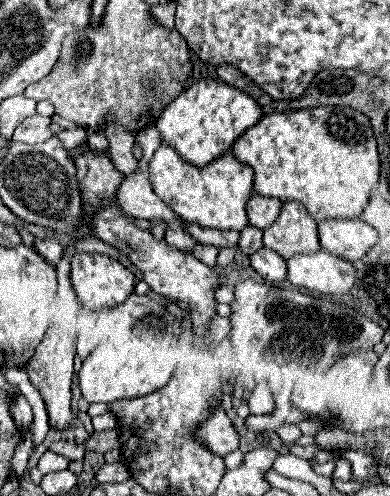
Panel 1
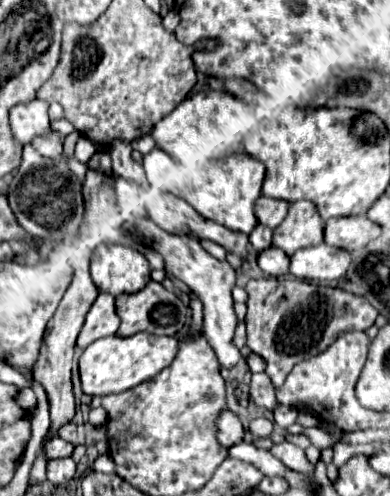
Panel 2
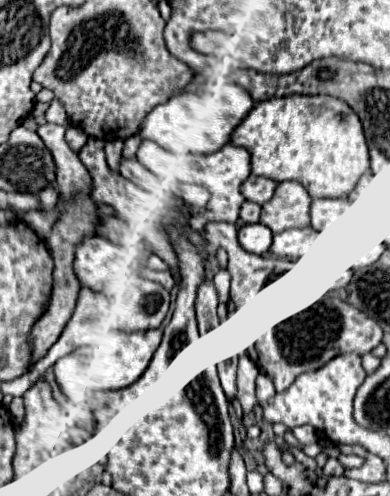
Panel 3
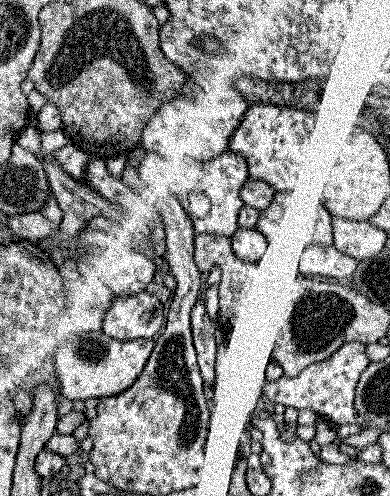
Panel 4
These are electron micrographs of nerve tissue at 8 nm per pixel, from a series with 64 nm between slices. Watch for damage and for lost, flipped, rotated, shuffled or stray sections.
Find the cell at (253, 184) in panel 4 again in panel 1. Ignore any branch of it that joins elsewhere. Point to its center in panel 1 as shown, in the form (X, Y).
(262, 212)

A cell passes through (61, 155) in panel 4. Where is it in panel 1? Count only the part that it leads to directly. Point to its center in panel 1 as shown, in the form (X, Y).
(75, 138)

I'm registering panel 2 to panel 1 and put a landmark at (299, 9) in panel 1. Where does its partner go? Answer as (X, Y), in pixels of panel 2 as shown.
(312, 15)

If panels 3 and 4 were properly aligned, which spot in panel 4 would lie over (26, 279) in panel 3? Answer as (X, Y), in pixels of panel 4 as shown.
(30, 287)

